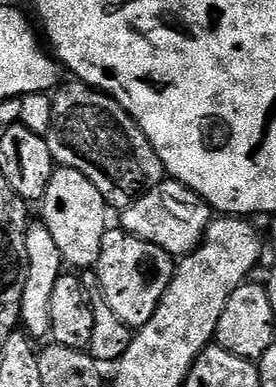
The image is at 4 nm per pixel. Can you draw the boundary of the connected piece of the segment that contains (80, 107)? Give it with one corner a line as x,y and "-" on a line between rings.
78,80
67,81
54,91
51,99
53,124
45,135
49,152
53,156
56,167
73,168
81,172
81,176
89,176
93,188
101,192
108,207
115,209
116,206
116,211
122,212
133,205
140,196
149,193
152,188
165,180
161,160
153,144
149,144
145,132
141,132
141,128
133,120
133,116
129,116
129,112
125,112
125,108
121,108
121,104
117,104
117,100
113,100
110,94
102,94
99,90
94,90
92,86
86,86
84,82

